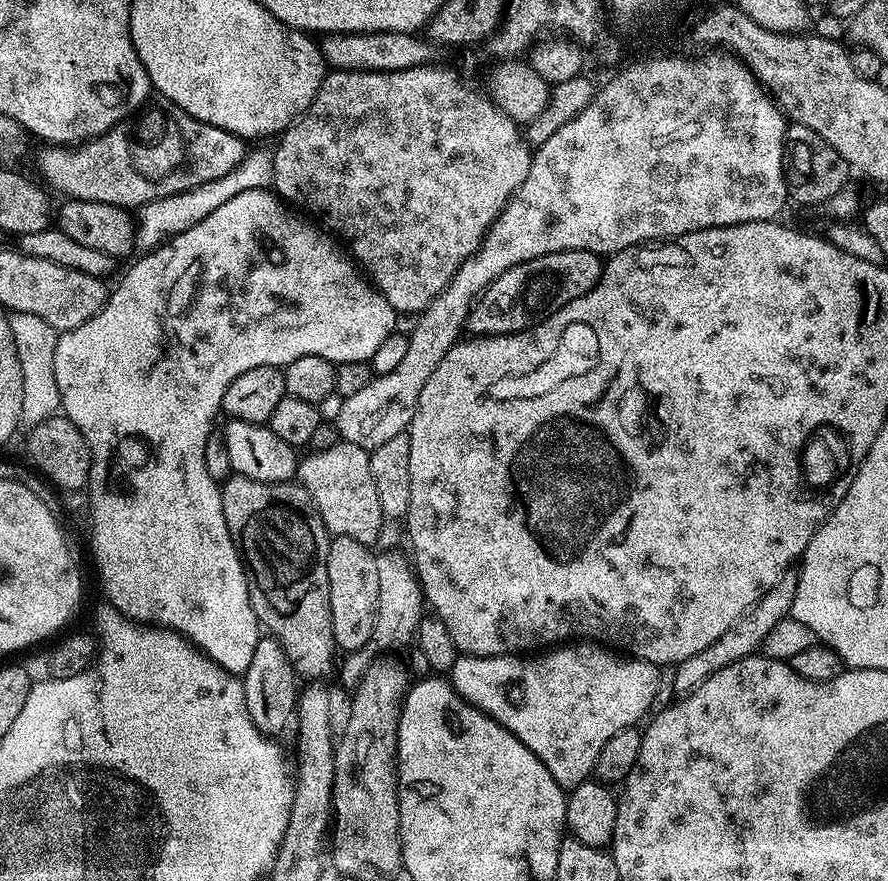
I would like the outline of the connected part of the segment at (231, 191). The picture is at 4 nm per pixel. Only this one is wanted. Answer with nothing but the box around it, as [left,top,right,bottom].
[136,150,273,250]

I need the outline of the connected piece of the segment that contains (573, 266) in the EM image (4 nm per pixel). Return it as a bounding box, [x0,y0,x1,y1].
[467,250,603,338]

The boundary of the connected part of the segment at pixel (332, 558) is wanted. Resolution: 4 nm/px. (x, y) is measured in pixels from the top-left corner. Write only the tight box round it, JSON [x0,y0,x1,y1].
[326,536,378,653]

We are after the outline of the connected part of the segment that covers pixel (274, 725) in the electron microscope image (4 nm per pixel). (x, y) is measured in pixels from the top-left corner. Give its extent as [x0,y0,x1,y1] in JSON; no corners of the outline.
[242,635,298,737]

